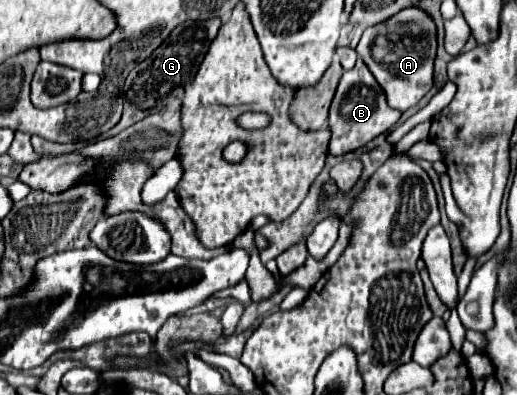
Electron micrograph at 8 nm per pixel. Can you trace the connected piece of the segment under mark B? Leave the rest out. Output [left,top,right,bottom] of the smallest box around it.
[329,58,401,156]

